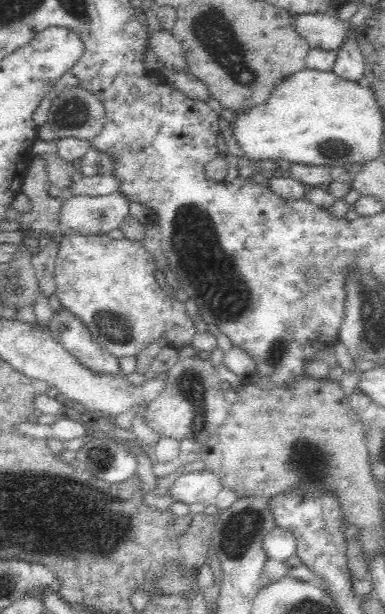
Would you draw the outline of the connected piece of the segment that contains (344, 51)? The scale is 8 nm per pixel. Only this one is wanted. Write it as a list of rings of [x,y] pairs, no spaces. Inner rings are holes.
[[[349,29],[349,41],[336,51],[336,55],[336,63],[332,71],[342,79],[361,83],[364,77],[365,61],[357,47],[355,31],[351,32]]]

